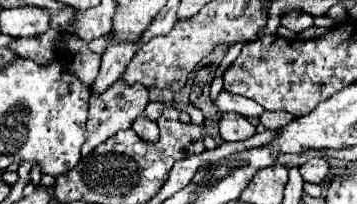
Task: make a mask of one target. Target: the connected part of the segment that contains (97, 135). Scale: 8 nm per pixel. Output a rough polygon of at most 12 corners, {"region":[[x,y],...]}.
{"region":[[116,80],[90,94],[82,156],[144,112],[148,88]]}

